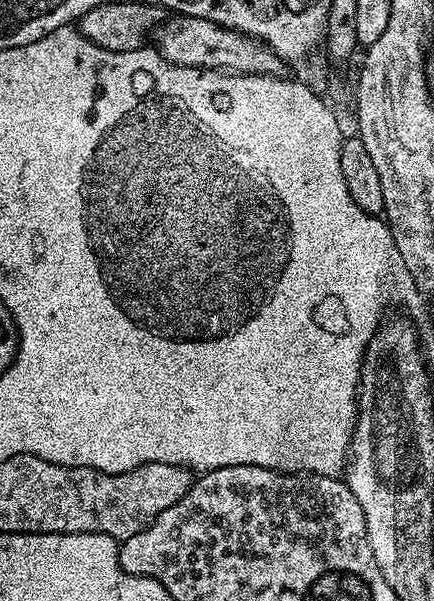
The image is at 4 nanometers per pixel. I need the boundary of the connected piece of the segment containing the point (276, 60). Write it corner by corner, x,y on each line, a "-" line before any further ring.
184,18
178,23
180,24
167,23
158,32
163,31
156,41
156,47
162,57
172,64
203,70
225,70
231,74
257,74
259,76
273,76
283,71
281,68
284,68
284,61
274,53
274,49
269,48
260,40
255,40
253,36
246,36
243,32
237,32
231,28
221,28
218,24
212,24
207,20

